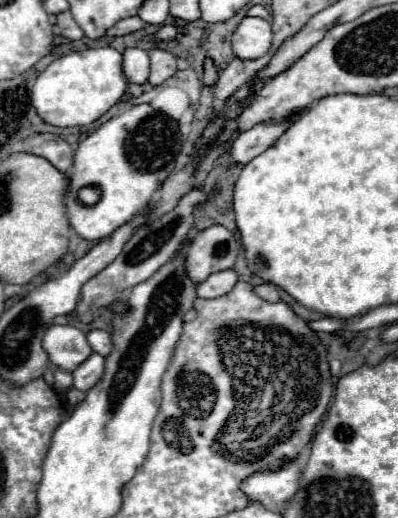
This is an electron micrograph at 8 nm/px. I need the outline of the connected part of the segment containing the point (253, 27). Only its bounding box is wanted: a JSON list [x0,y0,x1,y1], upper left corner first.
[233,17,271,59]

